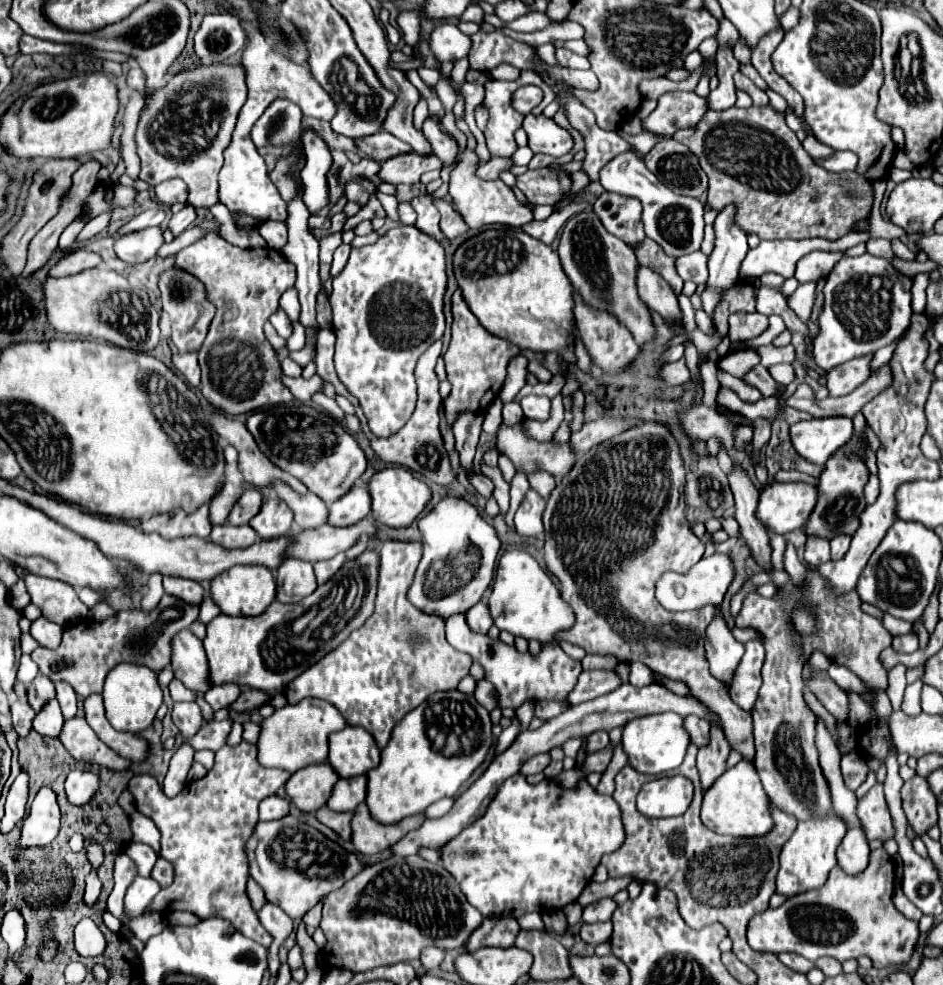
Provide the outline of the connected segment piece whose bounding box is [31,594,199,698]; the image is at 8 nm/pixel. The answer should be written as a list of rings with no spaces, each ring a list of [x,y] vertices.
[[[163,594],[161,602],[151,610],[145,612],[141,608],[135,610],[121,610],[115,616],[103,620],[103,622],[95,622],[91,618],[85,618],[83,622],[77,622],[75,626],[67,626],[63,632],[63,642],[57,650],[49,650],[49,648],[35,648],[31,658],[35,660],[35,664],[39,666],[39,672],[43,676],[47,676],[51,682],[67,682],[79,696],[87,698],[91,694],[101,694],[103,692],[103,684],[107,674],[121,662],[129,662],[129,664],[141,664],[141,666],[149,666],[153,672],[161,672],[165,666],[171,664],[171,642],[173,638],[181,632],[187,630],[195,620],[197,620],[199,608],[195,606],[187,606],[185,602],[179,602],[177,598],[171,598],[169,594]]]

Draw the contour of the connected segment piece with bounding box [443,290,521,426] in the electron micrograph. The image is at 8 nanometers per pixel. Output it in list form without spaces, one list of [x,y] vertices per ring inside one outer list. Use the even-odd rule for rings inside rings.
[[[455,290],[453,294],[453,338],[451,338],[449,350],[443,356],[445,368],[447,368],[447,380],[453,386],[449,398],[443,400],[443,416],[449,426],[453,426],[455,420],[463,412],[485,410],[499,396],[499,390],[507,374],[507,366],[519,352],[521,350],[515,344],[487,332],[475,318],[475,314],[467,308],[467,302],[461,290]]]

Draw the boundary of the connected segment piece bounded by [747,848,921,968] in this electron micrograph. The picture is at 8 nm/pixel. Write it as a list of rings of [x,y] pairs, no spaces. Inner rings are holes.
[[[883,848],[873,850],[869,864],[863,872],[849,876],[839,866],[835,866],[829,872],[829,878],[821,888],[795,894],[787,898],[779,908],[767,908],[765,912],[755,914],[747,926],[749,946],[753,950],[763,950],[763,952],[773,952],[773,954],[797,952],[811,962],[815,962],[819,956],[833,956],[839,962],[843,962],[847,958],[859,958],[867,954],[871,956],[875,968],[883,968],[887,964],[903,964],[911,958],[911,952],[921,932],[919,932],[919,922],[907,920],[899,910],[895,910],[895,904],[891,900],[893,888],[895,888],[893,858]]]

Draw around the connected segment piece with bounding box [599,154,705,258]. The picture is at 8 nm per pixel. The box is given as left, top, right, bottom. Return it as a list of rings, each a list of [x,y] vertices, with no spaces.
[[[619,154],[615,156],[607,166],[603,166],[601,174],[601,186],[607,192],[615,192],[621,196],[637,198],[643,204],[643,226],[647,238],[655,240],[669,256],[685,256],[701,248],[703,242],[703,212],[705,206],[697,198],[691,196],[679,196],[673,194],[669,188],[665,188],[657,176],[645,166],[643,158],[637,154]]]

